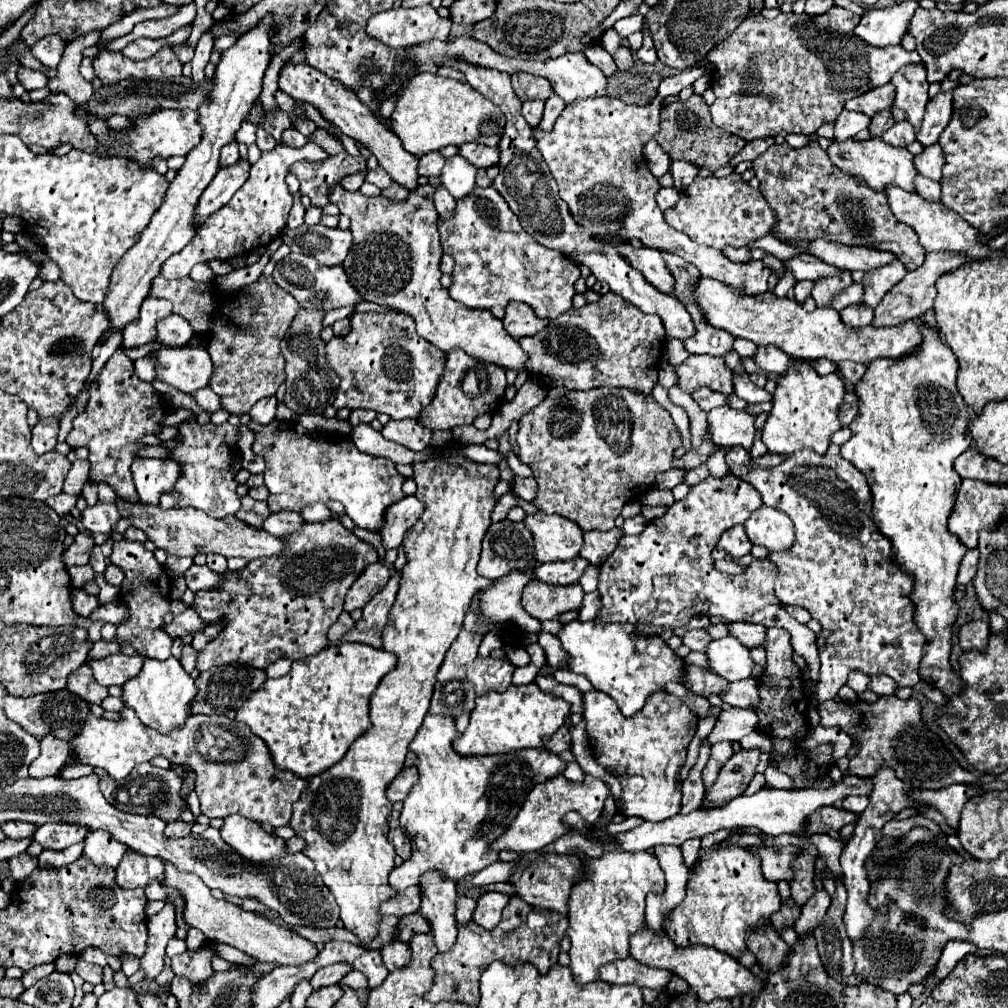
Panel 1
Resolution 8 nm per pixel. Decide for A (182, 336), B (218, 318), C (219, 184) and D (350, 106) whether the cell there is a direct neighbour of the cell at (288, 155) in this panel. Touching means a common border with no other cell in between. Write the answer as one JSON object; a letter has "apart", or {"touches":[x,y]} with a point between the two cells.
{"A":"apart","B":{"touches":[172,279]},"C":{"touches":[227,202]},"D":"apart"}

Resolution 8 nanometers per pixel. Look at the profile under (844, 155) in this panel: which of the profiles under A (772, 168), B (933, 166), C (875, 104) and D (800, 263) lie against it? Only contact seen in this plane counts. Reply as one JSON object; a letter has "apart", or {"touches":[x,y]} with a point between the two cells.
{"A":{"touches":[852,175]},"B":{"touches":[914,165]},"C":"apart","D":"apart"}

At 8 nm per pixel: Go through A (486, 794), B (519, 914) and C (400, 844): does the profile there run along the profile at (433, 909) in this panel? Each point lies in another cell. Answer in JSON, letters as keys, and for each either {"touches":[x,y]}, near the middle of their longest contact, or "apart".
{"A":{"touches":[439,873]},"B":{"touches":[454,941]},"C":"apart"}

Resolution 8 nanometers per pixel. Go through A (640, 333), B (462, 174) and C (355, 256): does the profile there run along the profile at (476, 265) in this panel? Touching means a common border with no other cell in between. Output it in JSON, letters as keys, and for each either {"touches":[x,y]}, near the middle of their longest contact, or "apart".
{"A":{"touches":[561,314]},"B":{"touches":[467,194]},"C":{"touches":[463,304]}}

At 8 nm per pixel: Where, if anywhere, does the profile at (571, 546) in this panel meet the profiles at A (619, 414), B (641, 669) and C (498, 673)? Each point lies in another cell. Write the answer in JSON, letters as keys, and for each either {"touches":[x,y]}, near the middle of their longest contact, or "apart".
{"A":{"touches":[564,517]},"B":"apart","C":"apart"}

